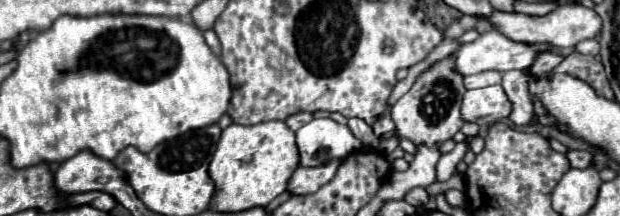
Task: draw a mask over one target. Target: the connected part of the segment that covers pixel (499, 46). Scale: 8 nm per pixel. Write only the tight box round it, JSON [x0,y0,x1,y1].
[455,29,555,75]

